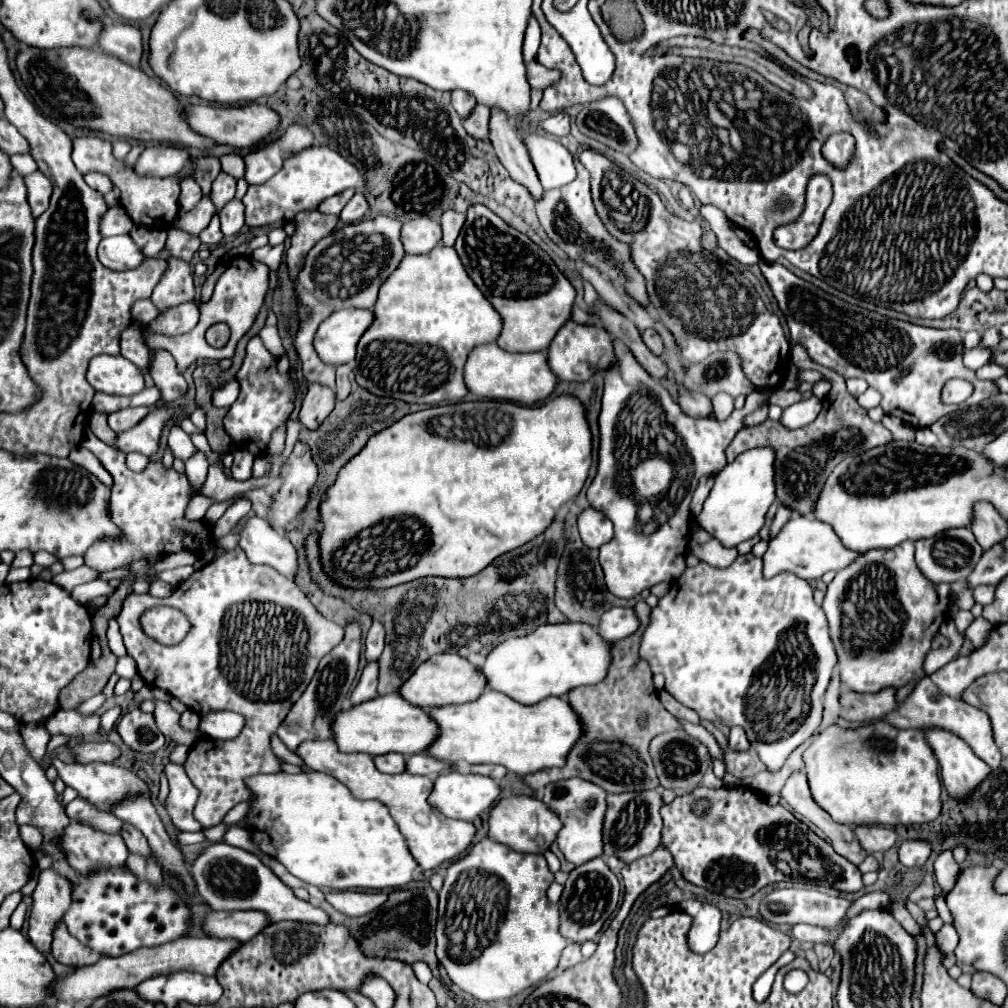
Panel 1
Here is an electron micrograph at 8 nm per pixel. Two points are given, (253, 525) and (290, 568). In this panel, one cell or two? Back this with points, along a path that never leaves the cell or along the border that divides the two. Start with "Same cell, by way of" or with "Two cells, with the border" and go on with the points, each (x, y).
Same cell, by way of (289, 560)

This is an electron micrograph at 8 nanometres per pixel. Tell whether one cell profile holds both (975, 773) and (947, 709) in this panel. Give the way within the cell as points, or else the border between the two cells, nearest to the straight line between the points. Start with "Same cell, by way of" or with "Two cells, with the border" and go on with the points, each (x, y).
Two cells, with the border (925, 732), (931, 728), (936, 728), (954, 733), (962, 741), (965, 741), (972, 748), (972, 751), (993, 770)

